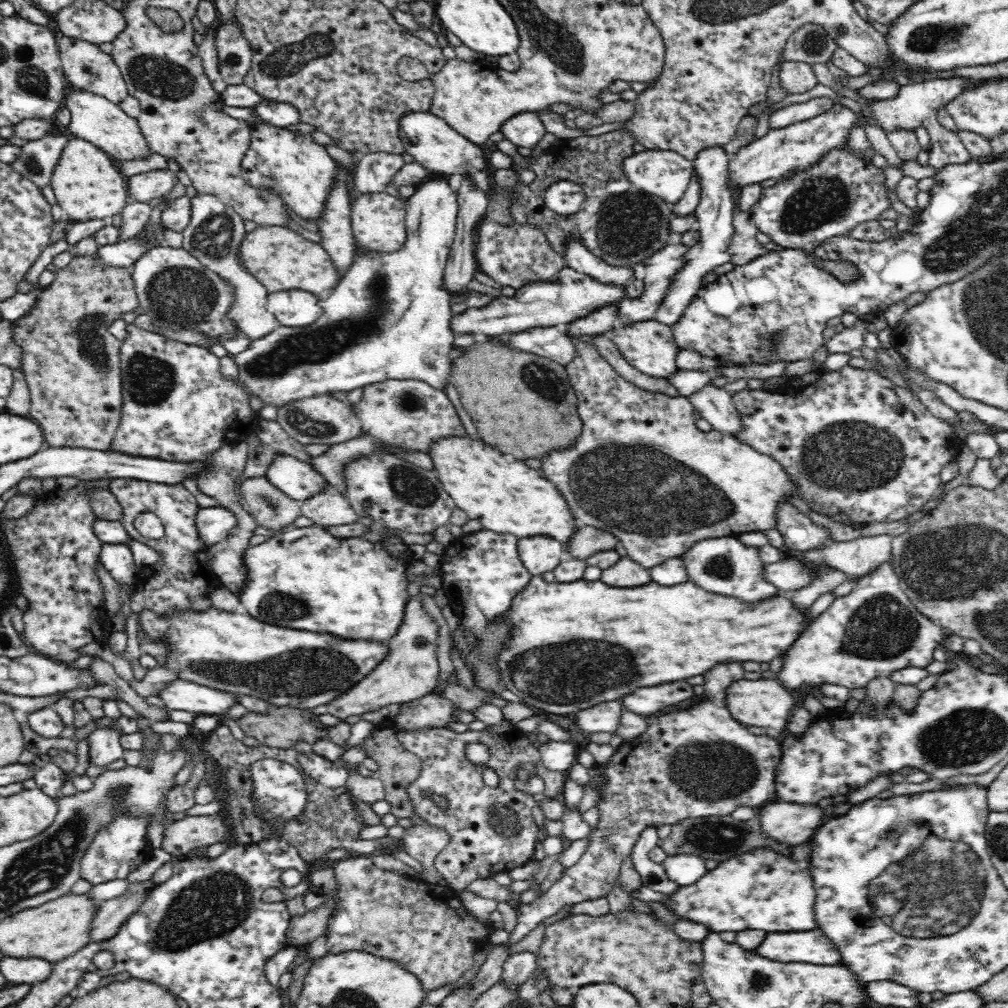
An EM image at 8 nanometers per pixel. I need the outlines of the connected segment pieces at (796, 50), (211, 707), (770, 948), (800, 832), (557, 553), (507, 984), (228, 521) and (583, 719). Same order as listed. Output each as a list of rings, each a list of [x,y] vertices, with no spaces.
[[[812,23],[801,26],[787,40],[781,54],[782,62],[796,61],[809,65],[826,63],[837,48],[834,39],[820,26]]]
[[[174,680],[160,693],[168,710],[186,710],[197,715],[224,716],[233,706],[239,704],[236,695],[200,686],[195,682]]]
[[[820,930],[768,934],[764,942],[750,952],[776,962],[836,964],[840,960],[838,950]]]
[[[776,801],[760,808],[758,819],[765,838],[796,848],[810,842],[824,823],[822,811],[817,804],[801,806]]]
[[[547,534],[519,539],[517,551],[523,566],[531,575],[554,571],[564,558],[562,542]]]
[[[523,952],[510,955],[503,964],[498,983],[502,983],[504,989],[508,989],[518,996],[519,989],[531,977],[536,966],[537,955],[534,953]]]
[[[223,507],[200,508],[195,520],[198,537],[206,547],[218,544],[237,529],[238,519],[232,511],[228,512]]]
[[[620,700],[601,702],[584,710],[579,710],[571,718],[584,733],[614,732],[623,708]]]

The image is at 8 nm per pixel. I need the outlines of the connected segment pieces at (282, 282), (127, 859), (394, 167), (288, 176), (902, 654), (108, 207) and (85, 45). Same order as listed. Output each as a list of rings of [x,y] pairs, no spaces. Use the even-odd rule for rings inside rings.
[[[259,226],[240,240],[238,259],[246,273],[260,281],[268,293],[304,290],[324,297],[338,285],[338,273],[328,252],[284,226]]]
[[[118,816],[109,824],[108,828],[100,830],[96,840],[84,853],[81,860],[80,879],[90,882],[91,886],[110,882],[110,880],[126,879],[133,870],[144,864],[150,857],[150,849],[144,844],[146,831],[151,819]]]
[[[375,152],[360,156],[353,176],[354,190],[358,194],[385,192],[404,165],[400,154]]]
[[[259,122],[252,129],[246,154],[241,160],[243,177],[256,189],[278,195],[298,216],[316,221],[332,185],[336,161],[316,144],[310,134],[299,135],[286,128]]]
[[[890,558],[886,561],[876,570],[853,581],[854,587],[850,594],[834,599],[834,602],[801,632],[794,646],[788,650],[784,668],[780,670],[778,680],[784,682],[782,686],[790,690],[802,690],[806,686],[820,686],[828,682],[849,689],[864,688],[868,681],[876,676],[889,676],[900,668],[924,668],[934,660],[934,649],[940,647],[947,633],[940,625],[918,611],[899,585],[894,560]]]
[[[81,138],[68,141],[49,184],[57,204],[63,210],[64,219],[84,222],[90,219],[106,219],[120,214],[128,203],[127,177],[116,167],[113,158],[101,148]]]
[[[58,35],[57,45],[65,81],[74,89],[99,94],[116,104],[122,102],[129,95],[123,74],[114,62],[112,55],[100,51],[99,45],[61,35]]]

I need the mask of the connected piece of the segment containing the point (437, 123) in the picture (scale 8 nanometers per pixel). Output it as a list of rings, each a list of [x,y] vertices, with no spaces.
[[[406,111],[399,120],[399,139],[406,153],[411,154],[416,162],[424,166],[431,175],[446,176],[469,174],[484,192],[491,194],[490,174],[493,170],[479,145],[470,142],[456,132],[446,121],[430,112]]]

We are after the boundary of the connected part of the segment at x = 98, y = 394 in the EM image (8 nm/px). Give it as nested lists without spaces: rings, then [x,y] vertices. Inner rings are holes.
[[[96,255],[91,257],[73,257],[71,263],[66,268],[60,269],[55,272],[55,279],[50,287],[46,287],[42,290],[36,306],[30,310],[24,317],[18,319],[12,326],[12,341],[17,346],[22,348],[21,359],[21,371],[24,373],[26,385],[28,385],[28,391],[30,391],[30,410],[28,410],[27,417],[37,423],[43,431],[43,437],[45,438],[45,448],[79,448],[90,449],[97,451],[110,451],[111,444],[116,434],[118,434],[118,428],[120,428],[120,422],[122,422],[123,415],[123,382],[121,359],[119,351],[121,348],[121,340],[118,340],[113,334],[108,332],[108,326],[115,322],[117,319],[121,319],[122,314],[127,312],[136,312],[139,308],[139,301],[136,295],[134,281],[132,281],[133,267],[120,268],[120,267],[106,267],[102,269],[100,263],[96,261]]]

